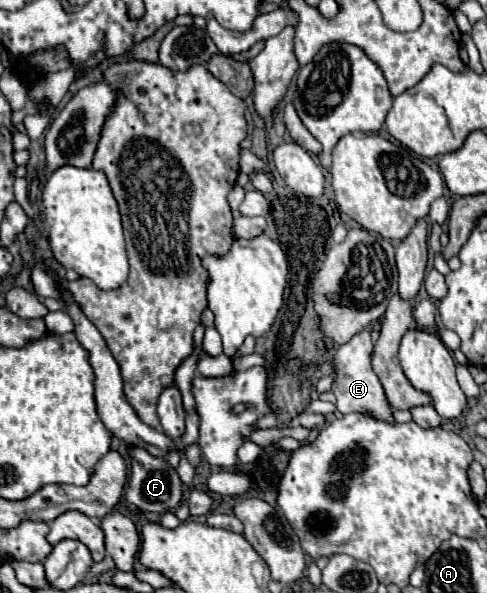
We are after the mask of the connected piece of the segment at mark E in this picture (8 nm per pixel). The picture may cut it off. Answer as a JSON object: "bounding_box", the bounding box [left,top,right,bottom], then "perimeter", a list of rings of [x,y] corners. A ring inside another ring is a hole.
{"bounding_box":[334,331,396,425],"perimeter":[[[360,331],[356,333],[348,343],[344,343],[338,353],[336,353],[336,371],[338,371],[338,379],[334,383],[334,395],[336,395],[336,409],[340,413],[370,413],[374,419],[378,421],[384,421],[384,423],[390,423],[394,425],[396,419],[394,419],[394,409],[392,405],[388,403],[386,399],[386,393],[382,389],[382,383],[380,379],[376,377],[376,373],[372,371],[372,365],[370,365],[370,353],[374,349],[374,343],[372,343],[372,337],[370,337],[370,331]]]}

